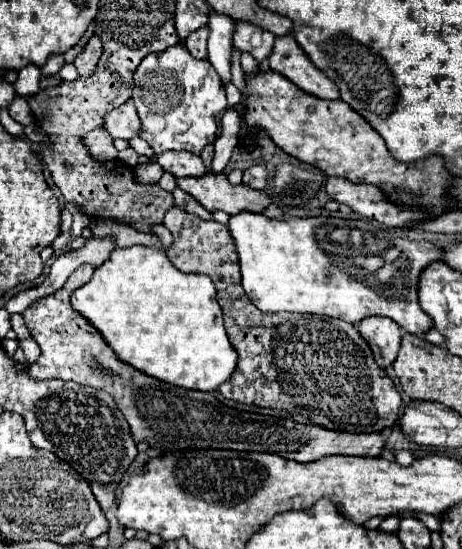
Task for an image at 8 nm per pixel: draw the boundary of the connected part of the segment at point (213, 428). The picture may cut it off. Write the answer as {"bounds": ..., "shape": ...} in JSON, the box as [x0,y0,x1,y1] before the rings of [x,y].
{"bounds":[22,264,384,462],"shape":[[[84,264],[66,280],[66,284],[54,294],[36,300],[22,316],[32,338],[40,344],[40,358],[28,368],[34,380],[74,380],[84,386],[100,388],[112,394],[136,442],[148,442],[152,448],[162,452],[184,450],[184,448],[226,448],[246,452],[274,452],[296,462],[314,462],[330,454],[346,456],[370,456],[378,458],[384,450],[382,434],[348,434],[322,430],[320,426],[296,424],[288,418],[274,418],[254,412],[238,412],[220,404],[214,394],[186,390],[158,382],[132,366],[116,360],[108,344],[100,338],[100,332],[88,324],[70,306],[70,296],[76,288],[90,282],[94,270]]]}

